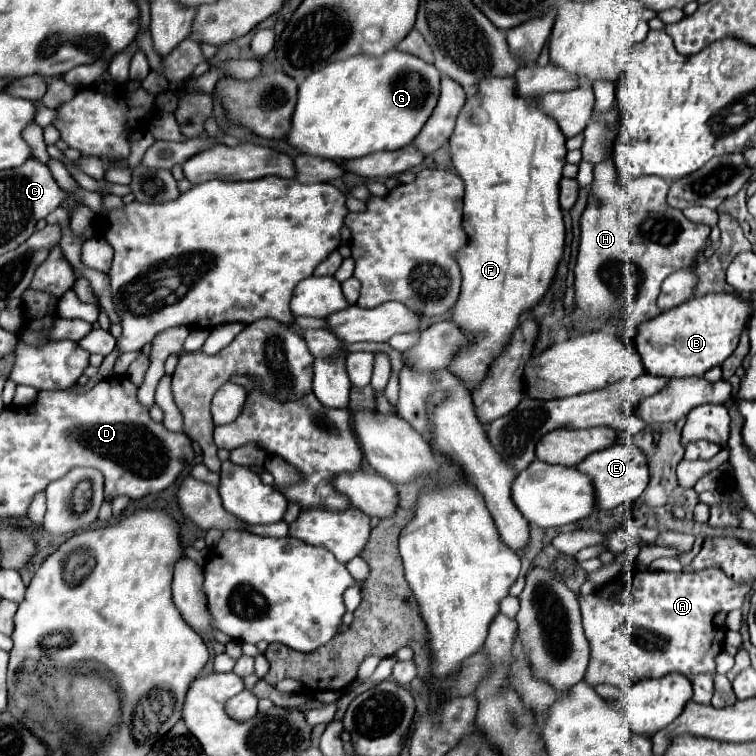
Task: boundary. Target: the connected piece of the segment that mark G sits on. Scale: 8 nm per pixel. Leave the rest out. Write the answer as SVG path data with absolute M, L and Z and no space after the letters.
M392 49L380 57L352 55L306 77L298 89L298 103L286 141L302 155L320 159L360 159L378 151L396 151L410 145L420 133L438 103L438 95L438 69L410 53Z

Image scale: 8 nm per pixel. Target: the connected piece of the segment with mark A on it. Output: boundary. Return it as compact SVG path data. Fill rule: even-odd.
M710 567L704 571L682 573L650 569L636 571L630 575L616 577L612 581L612 587L610 583L606 583L590 595L578 595L582 607L582 625L590 643L590 665L584 675L584 681L590 687L608 683L616 685L620 691L626 691L640 679L656 679L670 671L682 671L688 677L696 673L714 673L714 659L722 651L724 643L710 643L712 631L718 631L722 639L726 613L730 613L732 609L740 609L748 591L750 585L734 585L734 581L730 581L720 569Z

